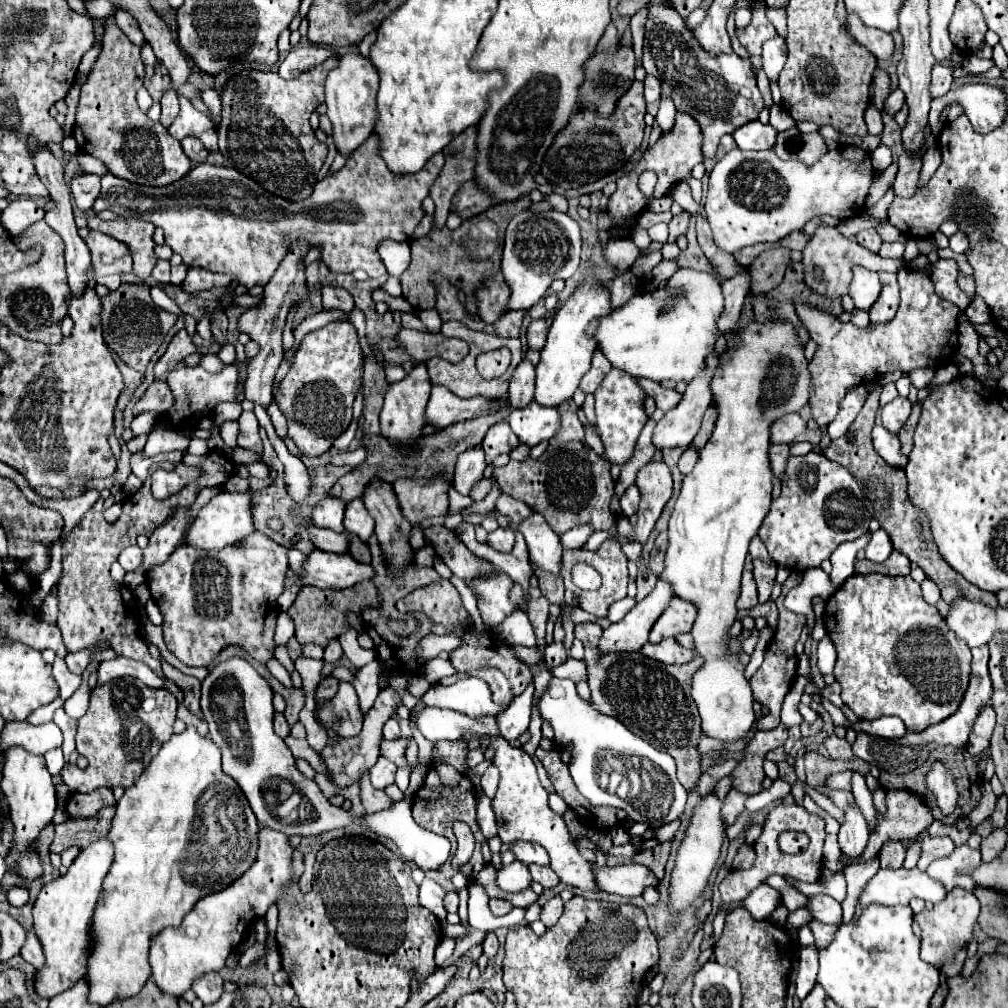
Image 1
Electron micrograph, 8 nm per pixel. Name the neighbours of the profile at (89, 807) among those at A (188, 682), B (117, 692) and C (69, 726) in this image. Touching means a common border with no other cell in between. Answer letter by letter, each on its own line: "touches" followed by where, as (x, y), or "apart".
A: apart
B: touches (92, 791)
C: apart

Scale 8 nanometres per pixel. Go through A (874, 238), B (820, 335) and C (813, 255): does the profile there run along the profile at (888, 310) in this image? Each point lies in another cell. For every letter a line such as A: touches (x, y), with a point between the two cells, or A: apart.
A: apart
B: touches (898, 304)
C: touches (888, 272)

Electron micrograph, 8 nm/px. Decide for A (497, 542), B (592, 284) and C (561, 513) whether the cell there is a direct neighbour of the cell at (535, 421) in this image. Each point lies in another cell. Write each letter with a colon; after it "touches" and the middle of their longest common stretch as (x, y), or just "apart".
A: apart
B: touches (544, 406)
C: touches (559, 427)

